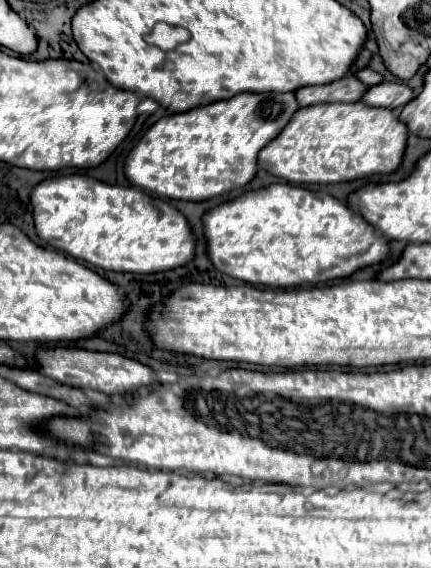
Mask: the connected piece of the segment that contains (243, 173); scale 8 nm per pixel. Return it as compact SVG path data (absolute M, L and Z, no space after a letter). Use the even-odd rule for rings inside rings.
M352 76L320 84L302 86L292 92L240 92L232 100L216 100L212 104L192 108L188 112L172 114L158 120L148 132L132 146L124 158L126 178L156 196L172 200L206 200L240 188L256 174L256 156L278 132L288 124L300 106L318 102L356 102L366 86Z

